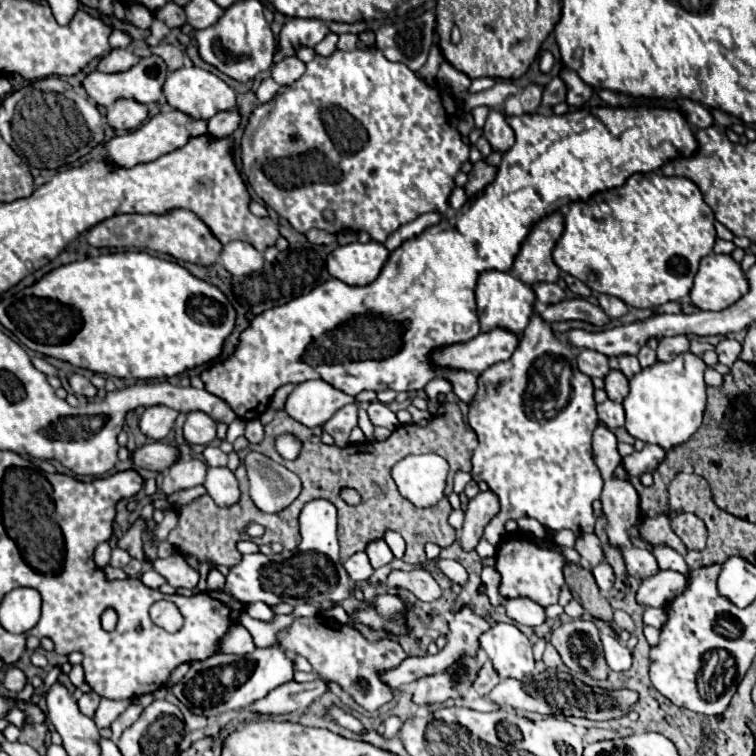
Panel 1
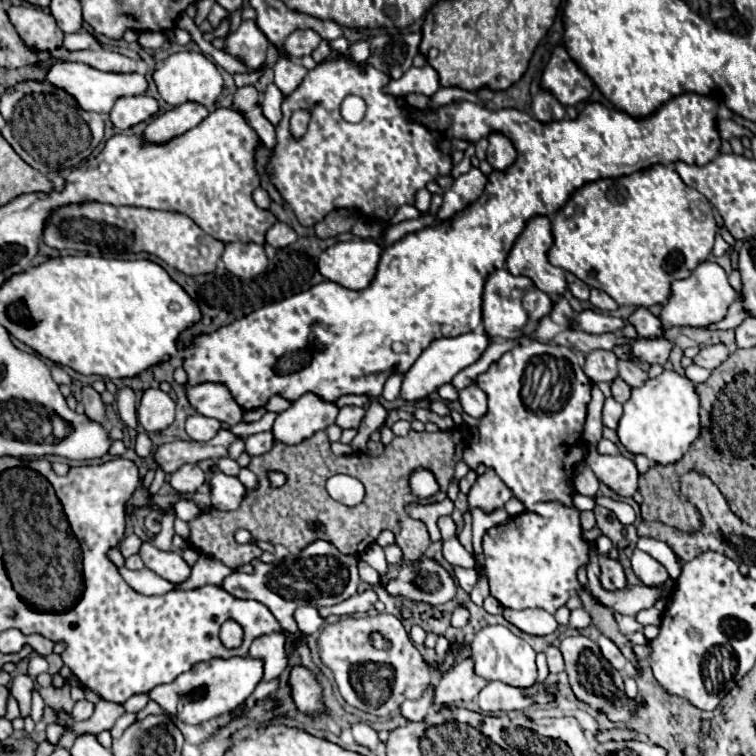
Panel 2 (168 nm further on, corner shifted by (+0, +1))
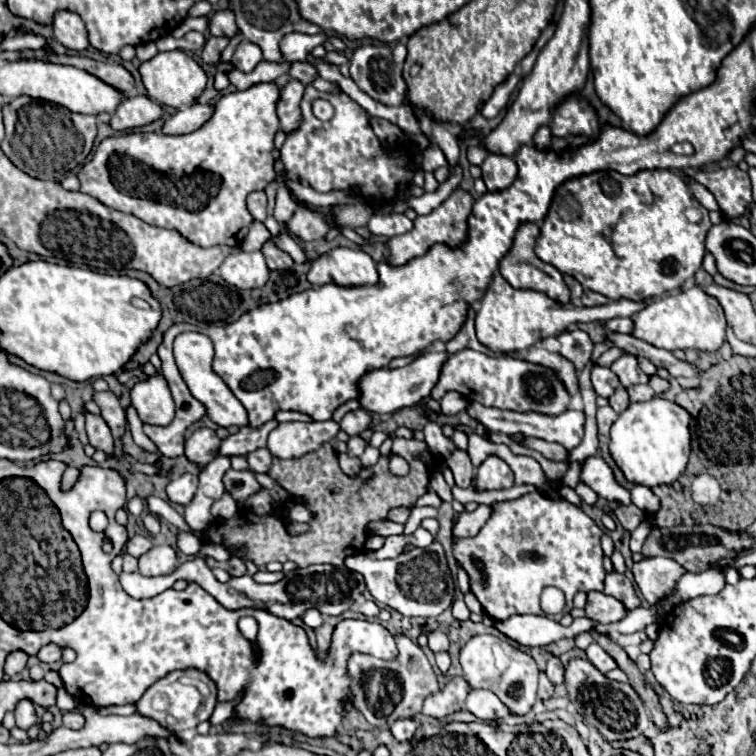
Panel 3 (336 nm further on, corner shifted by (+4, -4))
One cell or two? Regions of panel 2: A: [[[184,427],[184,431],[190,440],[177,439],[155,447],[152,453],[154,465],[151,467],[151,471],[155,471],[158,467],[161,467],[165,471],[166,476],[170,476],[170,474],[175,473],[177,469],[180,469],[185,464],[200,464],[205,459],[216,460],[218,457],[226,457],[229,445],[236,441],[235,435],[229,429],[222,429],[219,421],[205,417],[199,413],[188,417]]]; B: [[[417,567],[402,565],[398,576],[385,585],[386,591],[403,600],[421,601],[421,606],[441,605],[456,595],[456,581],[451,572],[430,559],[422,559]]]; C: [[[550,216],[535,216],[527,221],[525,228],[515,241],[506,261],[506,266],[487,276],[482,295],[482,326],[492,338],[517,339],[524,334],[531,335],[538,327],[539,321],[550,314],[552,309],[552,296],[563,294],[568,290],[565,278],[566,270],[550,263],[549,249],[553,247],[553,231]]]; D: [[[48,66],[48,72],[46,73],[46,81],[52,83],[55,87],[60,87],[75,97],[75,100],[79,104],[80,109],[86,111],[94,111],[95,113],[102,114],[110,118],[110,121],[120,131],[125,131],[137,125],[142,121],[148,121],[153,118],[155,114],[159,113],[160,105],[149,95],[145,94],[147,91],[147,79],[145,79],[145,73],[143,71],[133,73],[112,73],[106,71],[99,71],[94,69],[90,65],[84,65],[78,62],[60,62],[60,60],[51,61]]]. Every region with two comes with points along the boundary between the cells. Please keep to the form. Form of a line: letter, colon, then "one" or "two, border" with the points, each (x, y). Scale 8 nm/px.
A: two, border (221, 429), (208, 440), (190, 440)
B: one
C: two, border (504, 267), (513, 274), (526, 276), (538, 288), (551, 296)
D: two, border (144, 94), (121, 96), (112, 105), (107, 115)

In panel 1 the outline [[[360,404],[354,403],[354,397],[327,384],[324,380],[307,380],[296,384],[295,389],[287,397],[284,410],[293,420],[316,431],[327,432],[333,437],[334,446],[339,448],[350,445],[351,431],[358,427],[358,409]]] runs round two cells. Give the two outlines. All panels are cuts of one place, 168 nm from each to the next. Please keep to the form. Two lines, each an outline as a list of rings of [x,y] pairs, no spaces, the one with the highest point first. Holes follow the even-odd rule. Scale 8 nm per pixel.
[[[316,379],[296,384],[287,397],[284,410],[293,420],[317,431],[337,410],[350,403],[354,403],[353,396]]]
[[[358,403],[346,404],[320,428],[321,432],[327,432],[333,437],[334,446],[343,448],[350,445],[351,431],[358,427],[359,406]]]

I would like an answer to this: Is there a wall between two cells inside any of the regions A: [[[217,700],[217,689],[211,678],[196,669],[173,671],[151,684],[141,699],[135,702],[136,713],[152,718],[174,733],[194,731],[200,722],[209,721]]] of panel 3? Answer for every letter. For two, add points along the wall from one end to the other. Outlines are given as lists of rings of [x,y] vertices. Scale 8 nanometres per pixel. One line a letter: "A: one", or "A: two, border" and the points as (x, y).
A: one

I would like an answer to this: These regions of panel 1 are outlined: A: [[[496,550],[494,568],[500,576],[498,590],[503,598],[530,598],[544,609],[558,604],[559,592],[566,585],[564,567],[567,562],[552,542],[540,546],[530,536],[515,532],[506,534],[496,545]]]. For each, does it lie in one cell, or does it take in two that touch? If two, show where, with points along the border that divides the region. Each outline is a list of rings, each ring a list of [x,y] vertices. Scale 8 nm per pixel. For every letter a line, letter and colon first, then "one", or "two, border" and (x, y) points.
A: one

